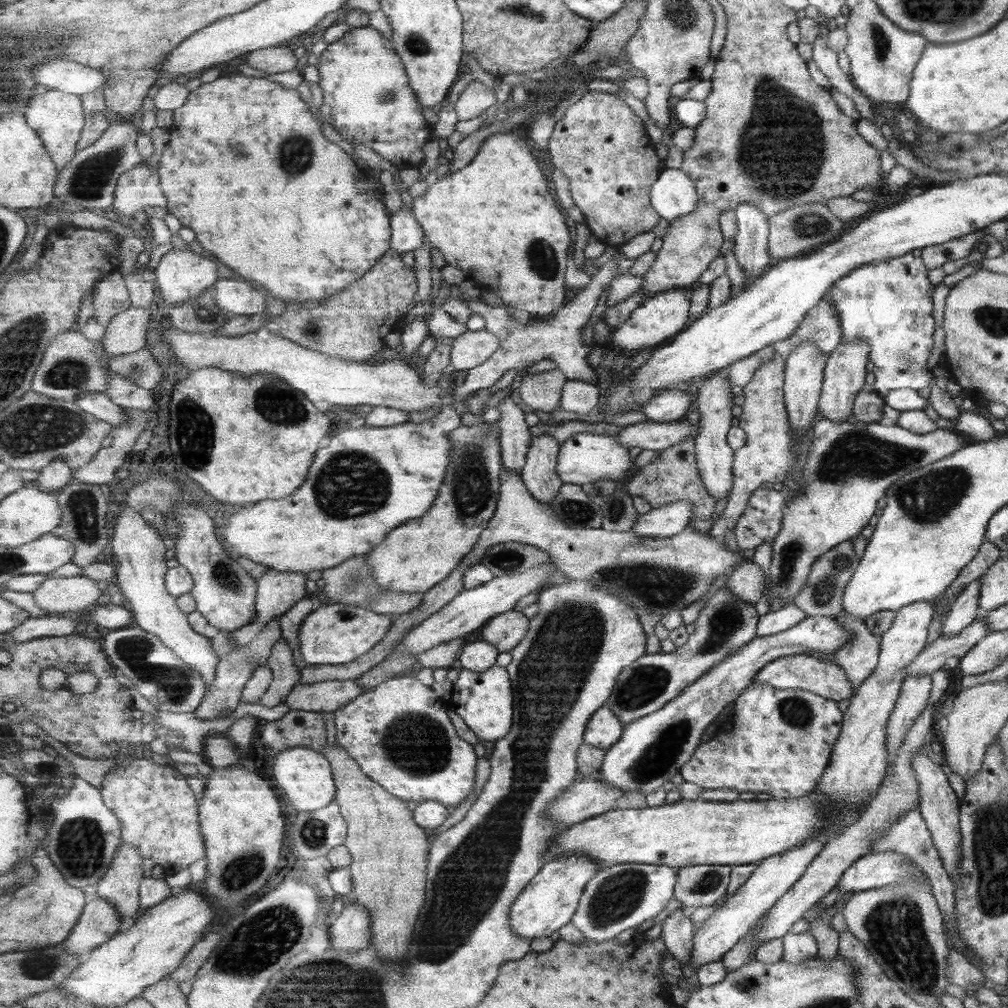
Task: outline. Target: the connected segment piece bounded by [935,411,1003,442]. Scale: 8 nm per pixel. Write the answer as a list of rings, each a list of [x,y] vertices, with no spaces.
[[[962,411],[958,416],[957,423],[952,424],[944,421],[941,417],[935,422],[938,428],[952,428],[952,425],[956,425],[968,438],[974,438],[977,441],[990,442],[990,440],[998,440],[1002,432],[994,429],[990,420],[981,416],[981,414],[975,414],[972,411]]]

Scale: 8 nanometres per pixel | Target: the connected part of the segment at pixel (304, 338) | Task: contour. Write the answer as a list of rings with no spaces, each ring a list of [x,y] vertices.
[[[393,248],[361,281],[313,309],[290,310],[273,316],[268,328],[306,348],[320,350],[334,358],[356,362],[376,361],[387,347],[386,336],[400,330],[400,318],[416,304],[420,292],[418,286],[416,270],[410,268],[404,262],[402,253]]]

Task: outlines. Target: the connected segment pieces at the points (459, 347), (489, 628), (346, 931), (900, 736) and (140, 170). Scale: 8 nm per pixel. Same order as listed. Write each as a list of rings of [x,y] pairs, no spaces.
[[[487,328],[468,331],[453,343],[453,365],[457,370],[473,369],[488,362],[501,348],[501,338]]]
[[[518,610],[497,615],[482,629],[484,641],[493,643],[502,653],[511,653],[525,641],[531,620]]]
[[[352,903],[344,908],[334,923],[334,949],[359,951],[368,948],[374,939],[374,918],[366,905]]]
[[[911,676],[905,678],[896,706],[886,724],[886,742],[889,763],[892,765],[898,748],[904,742],[904,735],[910,724],[924,711],[932,689],[931,676]]]
[[[146,164],[126,172],[118,183],[114,212],[121,219],[140,219],[148,207],[169,207],[169,199],[164,193],[159,170],[152,170]]]

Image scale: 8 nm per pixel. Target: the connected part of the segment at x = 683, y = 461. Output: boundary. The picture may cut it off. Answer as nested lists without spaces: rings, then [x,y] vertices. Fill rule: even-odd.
[[[690,435],[686,441],[682,441],[672,448],[660,451],[660,455],[652,463],[640,469],[633,477],[627,485],[627,489],[634,497],[648,499],[656,508],[688,501],[694,506],[694,520],[711,520],[712,514],[716,510],[716,497],[709,493],[697,466],[694,435]]]

